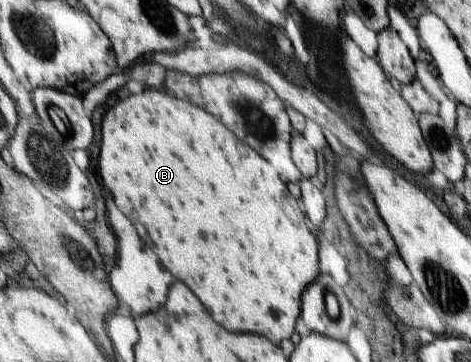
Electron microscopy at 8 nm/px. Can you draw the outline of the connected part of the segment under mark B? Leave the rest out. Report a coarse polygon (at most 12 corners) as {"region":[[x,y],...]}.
{"region":[[148,86],[101,180],[229,332],[275,345],[319,276],[285,182]]}

